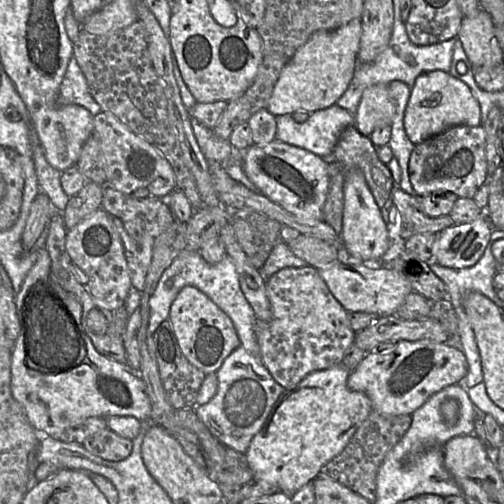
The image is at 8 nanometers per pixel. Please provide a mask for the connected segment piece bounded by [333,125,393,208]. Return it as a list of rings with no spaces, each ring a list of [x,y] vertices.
[[[355,125],[349,126],[342,131],[333,152],[345,171],[358,169],[363,172],[377,205],[383,208],[385,203],[391,199],[393,177],[387,164],[378,158],[376,146],[372,143],[369,136],[361,134]]]

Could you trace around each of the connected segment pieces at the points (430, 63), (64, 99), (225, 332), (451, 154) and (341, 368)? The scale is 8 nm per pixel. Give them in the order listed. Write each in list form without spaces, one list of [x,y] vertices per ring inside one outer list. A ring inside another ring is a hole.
[[[399,5],[399,14],[395,13],[394,7],[393,28],[387,47],[373,62],[357,65],[347,90],[337,100],[336,105],[355,115],[363,92],[373,85],[401,81],[412,87],[416,78],[423,73],[436,70],[449,73],[455,41],[456,39],[451,39],[427,46],[415,45],[407,35],[405,24],[401,17],[401,5]]]
[[[73,57],[68,63],[60,85],[57,103],[59,105],[80,105],[86,108],[93,116],[104,112],[90,94],[86,78]]]
[[[194,286],[183,287],[173,300],[168,318],[181,353],[205,375],[216,373],[224,359],[239,345],[231,319]]]
[[[482,125],[452,126],[415,145],[411,152],[408,173],[416,195],[425,196],[437,191],[449,191],[458,197],[473,198],[486,183],[486,132]]]
[[[342,363],[307,374],[293,389],[286,391],[273,406],[262,429],[252,438],[244,456],[254,481],[262,481],[292,495],[318,477],[321,468],[339,455],[360,425],[373,411],[369,397],[348,388],[351,373]]]

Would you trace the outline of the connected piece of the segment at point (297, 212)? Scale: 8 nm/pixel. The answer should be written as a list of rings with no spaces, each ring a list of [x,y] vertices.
[[[274,140],[246,149],[243,169],[256,188],[290,212],[301,224],[313,226],[323,220],[330,176],[327,163],[315,153]]]

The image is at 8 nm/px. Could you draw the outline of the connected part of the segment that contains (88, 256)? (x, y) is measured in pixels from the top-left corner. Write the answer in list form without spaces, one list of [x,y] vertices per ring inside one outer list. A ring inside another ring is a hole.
[[[100,208],[68,230],[65,237],[65,250],[73,265],[80,270],[79,274],[76,274],[78,281],[93,297],[95,304],[110,311],[124,306],[132,285],[121,238],[113,224],[113,218],[107,212]]]

